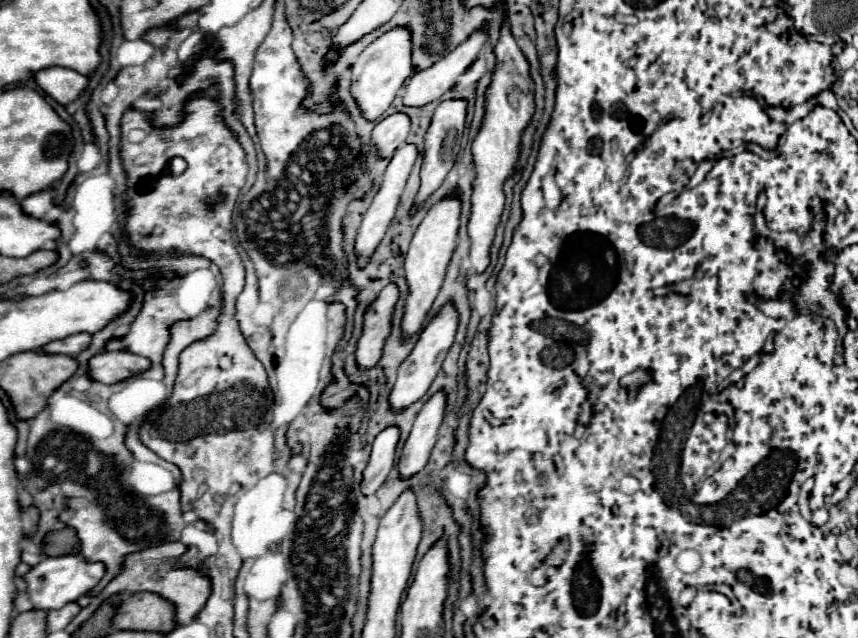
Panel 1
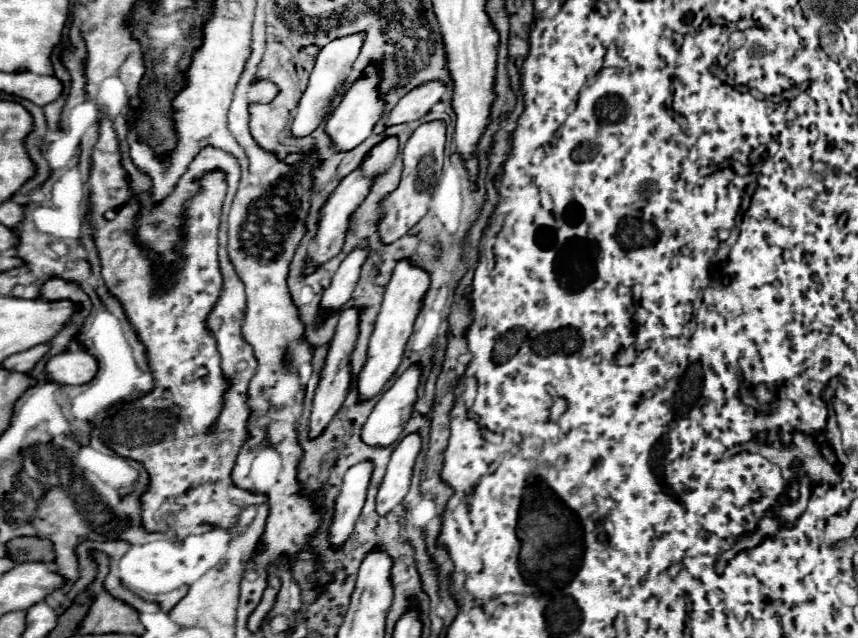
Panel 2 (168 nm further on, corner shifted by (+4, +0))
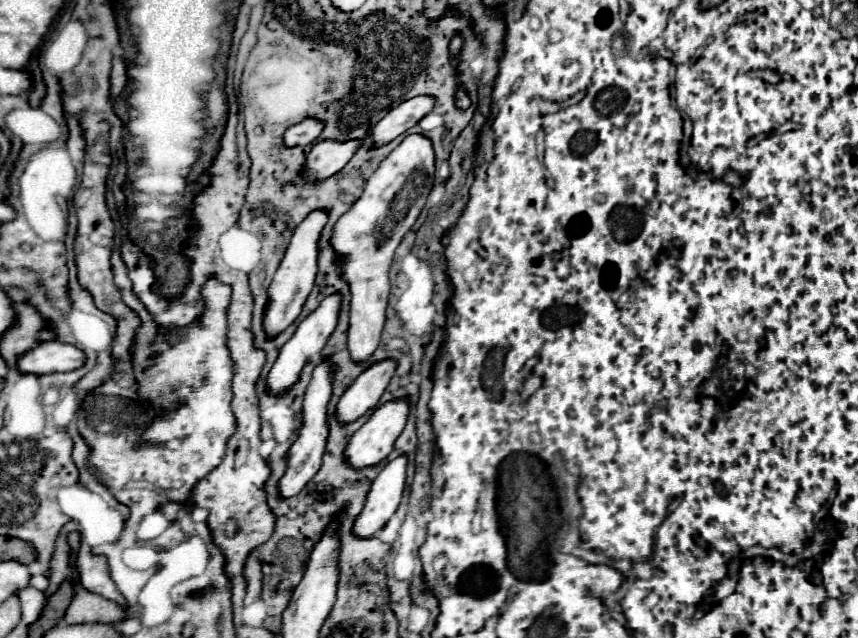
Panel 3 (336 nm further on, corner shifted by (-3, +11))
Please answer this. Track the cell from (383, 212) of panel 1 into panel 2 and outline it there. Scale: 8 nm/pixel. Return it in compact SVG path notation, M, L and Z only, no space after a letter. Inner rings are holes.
M355 246L347 256L345 260L341 262L339 270L335 272L333 276L333 282L331 286L325 290L323 298L321 298L321 306L325 310L329 308L341 308L347 304L347 300L351 298L355 286L357 286L357 280L359 280L359 272L361 272L361 266L363 262L367 260L367 246Z

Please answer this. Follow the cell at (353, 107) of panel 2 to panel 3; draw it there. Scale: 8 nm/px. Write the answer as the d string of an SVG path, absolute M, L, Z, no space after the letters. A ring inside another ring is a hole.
M322 141L322 143L316 143L310 149L310 153L304 161L304 167L302 167L304 179L324 181L324 179L336 175L352 159L358 145L360 145L360 141L348 141L348 143Z

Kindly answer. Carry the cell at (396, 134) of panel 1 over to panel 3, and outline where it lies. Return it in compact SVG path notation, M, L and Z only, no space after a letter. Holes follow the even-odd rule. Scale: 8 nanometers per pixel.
M312 211L294 231L290 243L288 243L288 249L284 253L284 259L268 287L268 305L264 309L264 319L262 319L262 329L266 333L266 339L272 341L276 339L286 327L290 327L296 317L300 315L304 303L306 303L306 297L310 295L312 291L312 285L314 285L314 277L316 277L316 271L318 271L318 249L316 249L316 243L318 243L318 237L320 237L320 231L322 227L326 225L326 213L324 211Z

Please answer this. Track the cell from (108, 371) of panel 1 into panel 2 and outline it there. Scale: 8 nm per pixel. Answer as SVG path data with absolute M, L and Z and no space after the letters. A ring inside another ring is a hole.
M65 352L47 362L47 372L59 384L89 384L97 374L97 358L89 352Z

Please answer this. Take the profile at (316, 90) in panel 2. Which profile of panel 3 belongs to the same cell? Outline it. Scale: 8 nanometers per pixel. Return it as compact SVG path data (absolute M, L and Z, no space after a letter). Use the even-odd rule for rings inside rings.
M302 121L300 125L292 125L284 131L284 147L298 147L310 145L324 127L320 121Z

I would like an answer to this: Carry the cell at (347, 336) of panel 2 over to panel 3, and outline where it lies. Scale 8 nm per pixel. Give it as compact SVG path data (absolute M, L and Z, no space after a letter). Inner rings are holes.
M328 361L318 363L314 369L312 381L308 385L306 397L304 397L304 407L302 407L302 427L298 429L298 437L288 449L286 455L286 471L278 481L278 495L280 499L290 499L298 495L304 485L318 473L320 461L324 455L324 437L328 437L328 425L326 425L326 405L332 395L332 365Z

